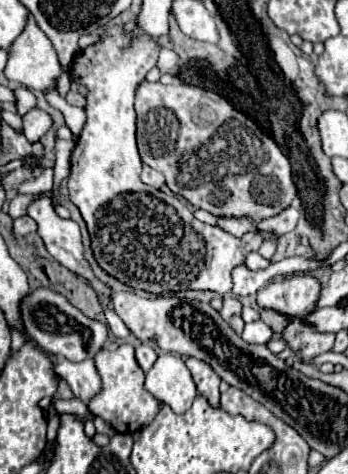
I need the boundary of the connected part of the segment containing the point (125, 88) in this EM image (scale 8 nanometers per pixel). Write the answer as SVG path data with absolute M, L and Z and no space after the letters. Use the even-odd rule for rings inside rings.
M121 25L107 27L99 41L81 49L71 65L71 79L87 89L87 123L75 143L71 155L71 175L69 175L69 197L79 207L89 235L91 247L99 265L125 285L133 289L143 289L155 295L171 295L187 289L207 289L215 293L229 293L233 287L231 271L245 263L247 251L241 241L227 231L205 225L193 217L187 205L183 205L175 195L167 195L155 187L141 181L141 157L135 143L135 89L147 71L157 63L159 45L157 39L145 33L139 25L125 31Z

